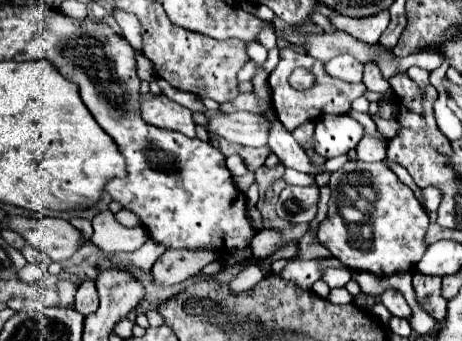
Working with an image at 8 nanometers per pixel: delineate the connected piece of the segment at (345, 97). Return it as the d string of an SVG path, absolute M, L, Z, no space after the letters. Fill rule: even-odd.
M290 47L280 49L280 61L278 61L276 69L270 73L268 81L270 81L270 87L272 87L272 103L274 103L274 109L278 113L278 119L284 123L284 127L288 131L294 131L302 123L314 121L314 119L318 119L320 115L326 115L326 113L330 113L330 115L344 115L344 113L348 113L352 101L358 99L366 91L366 87L360 85L360 83L354 85L354 83L346 83L342 79L330 77L326 73L326 69L324 69L324 63L314 61L314 57L306 57L306 53L298 53L294 49L290 49ZM296 67L306 67L306 69L310 69L316 75L314 89L310 89L306 93L300 93L300 91L292 89L288 85L288 77L290 77L290 73Z

